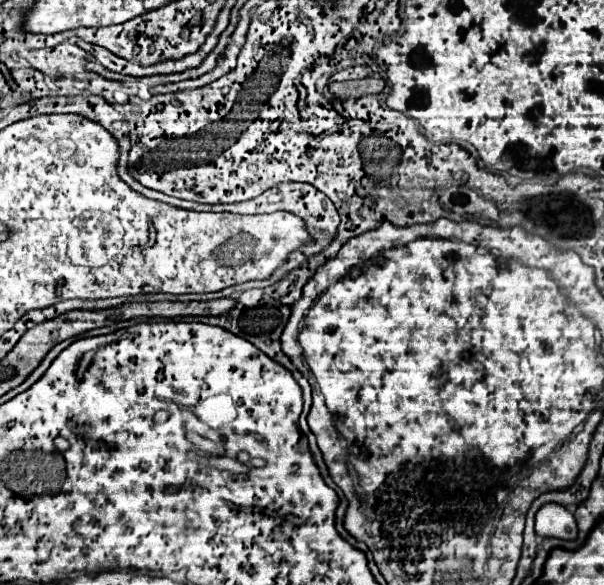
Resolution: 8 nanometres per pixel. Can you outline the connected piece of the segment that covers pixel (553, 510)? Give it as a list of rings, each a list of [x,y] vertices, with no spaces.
[[[548,503],[536,515],[536,533],[540,537],[574,541],[578,537],[578,527],[574,515],[568,509],[558,503]]]

